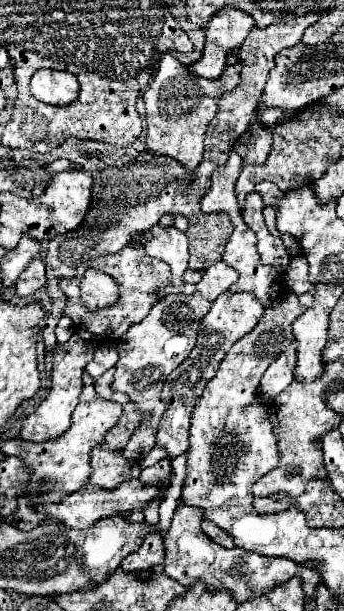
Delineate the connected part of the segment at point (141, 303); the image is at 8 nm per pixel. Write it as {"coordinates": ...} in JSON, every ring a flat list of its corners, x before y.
{"coordinates":[[129,244,125,246,123,250,111,254,111,256,99,256,95,260,89,260,85,264,81,264,77,268,79,274,83,274,87,268,97,268,97,270,105,270,107,274,111,274,119,286,121,286,121,298,117,302,117,306,111,306,111,308,105,308,105,310,97,310,97,312,89,312,85,310,85,306,77,300,77,282,79,282,79,276,75,278,61,278,59,280,59,288,67,294,67,308,65,308,65,316,69,316,73,320,73,324,77,328,87,328,89,332,93,334,101,334,101,338,109,338,109,340,117,340,125,334,125,330,145,318,149,314,149,310,153,308,153,304,161,298,159,296,159,288,163,286,171,286,171,270,169,266,165,266,165,262,159,262,155,258,149,258,143,250,143,246,137,246,137,244]]}

